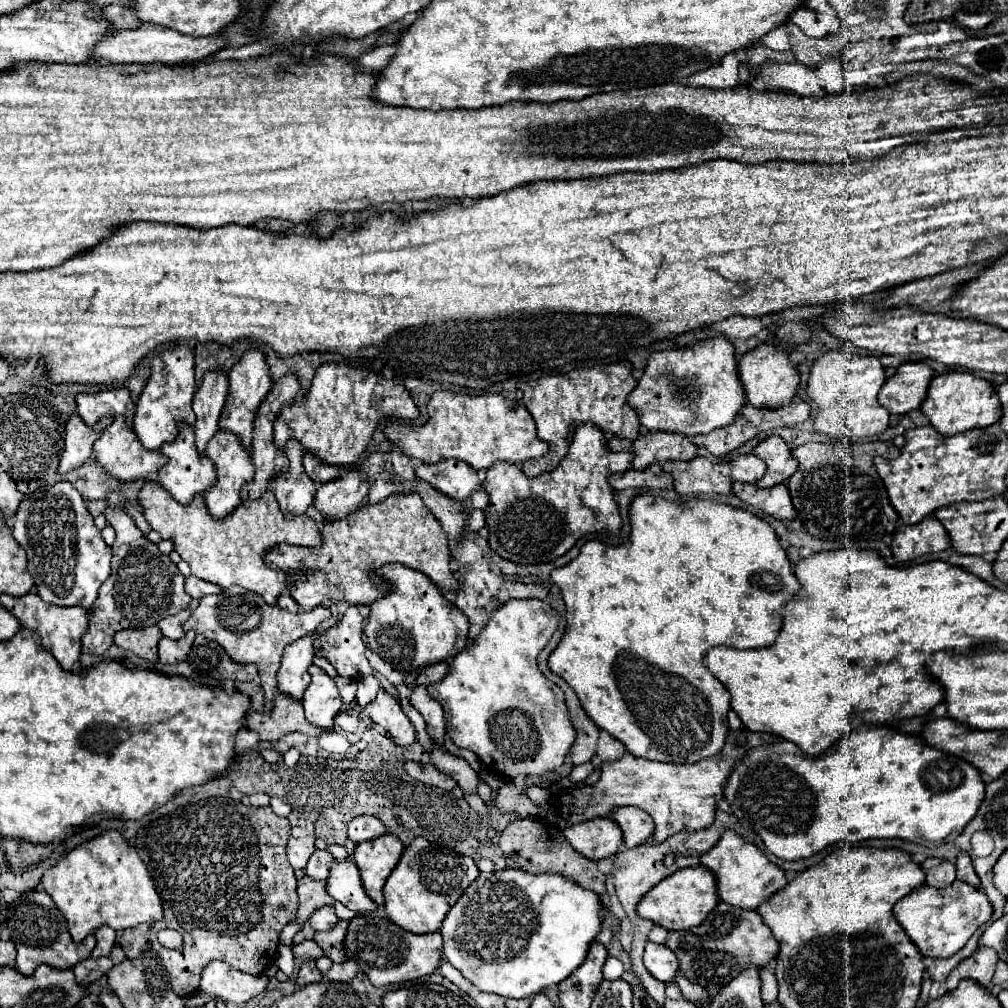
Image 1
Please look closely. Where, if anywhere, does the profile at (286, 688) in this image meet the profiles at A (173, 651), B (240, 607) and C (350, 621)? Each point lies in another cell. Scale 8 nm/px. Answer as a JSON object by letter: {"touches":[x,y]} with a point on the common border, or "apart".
{"A":"apart","B":{"touches":[281,658]},"C":{"touches":[312,645]}}

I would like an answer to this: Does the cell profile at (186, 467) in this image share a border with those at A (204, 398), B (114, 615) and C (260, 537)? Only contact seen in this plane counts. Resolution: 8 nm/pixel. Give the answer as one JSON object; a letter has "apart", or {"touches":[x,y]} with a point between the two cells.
{"A":{"touches":[195,442]},"B":"apart","C":{"touches":[173,496]}}

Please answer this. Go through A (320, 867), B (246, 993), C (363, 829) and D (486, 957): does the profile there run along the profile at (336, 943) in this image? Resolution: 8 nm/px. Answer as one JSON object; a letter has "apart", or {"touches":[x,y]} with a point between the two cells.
{"A":"apart","B":"apart","C":"apart","D":"apart"}

